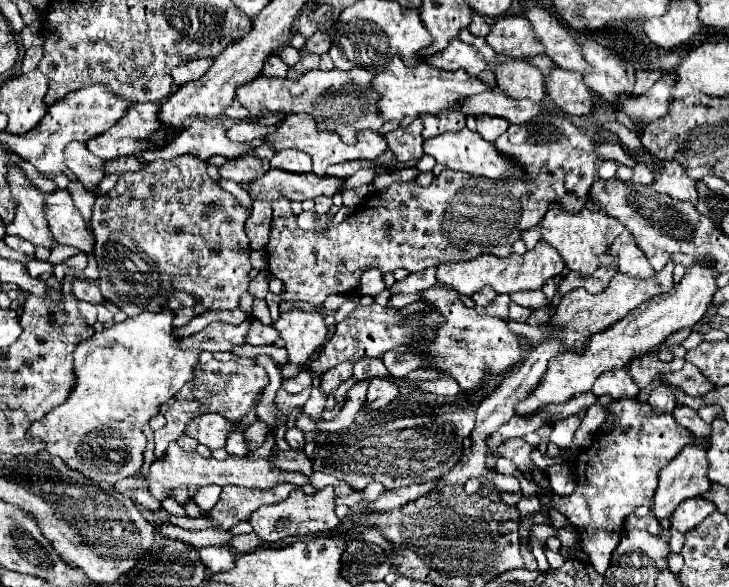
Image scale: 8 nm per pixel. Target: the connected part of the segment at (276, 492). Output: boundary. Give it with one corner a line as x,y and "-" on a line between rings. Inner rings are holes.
284,483
277,484
275,488
259,490
259,488
239,488
239,486
225,486
221,492
221,500
201,516
219,524
221,530
231,530
241,520
249,520
255,508
263,504
277,504
279,500
287,498
289,492
296,486

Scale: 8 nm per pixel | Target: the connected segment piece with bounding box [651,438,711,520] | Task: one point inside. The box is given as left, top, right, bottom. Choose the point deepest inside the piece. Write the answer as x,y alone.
685,476

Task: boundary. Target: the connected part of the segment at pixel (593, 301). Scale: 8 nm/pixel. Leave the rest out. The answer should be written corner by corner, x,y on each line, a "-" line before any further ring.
673,264
663,268
663,272
655,272
647,280
635,280
635,276
623,276
621,272
617,272
613,276
613,280
609,282
609,286
599,294
591,294
585,288
575,288
575,290
567,292
561,298
555,318
549,320
549,324
565,326
565,330
557,332
557,334
551,334
551,336
561,338
565,348
575,346
577,350
581,350
581,346
587,342
587,338
591,334
601,332
603,328
609,328
617,320
627,316
627,312
631,312
631,308
637,308
643,300
649,300
649,298
653,298
657,294
665,294
671,288
673,288

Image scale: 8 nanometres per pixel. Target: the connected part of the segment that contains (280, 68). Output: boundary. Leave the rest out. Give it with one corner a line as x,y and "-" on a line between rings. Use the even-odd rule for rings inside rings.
269,56
269,64
265,64
263,68
263,74
269,74
269,76
279,76
279,78
286,78
289,66
282,60
279,60
277,56

